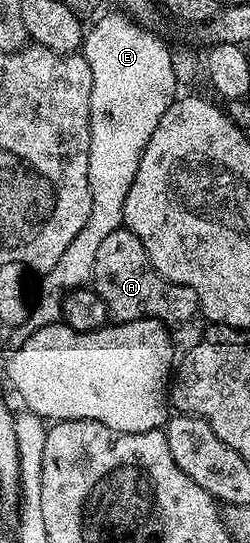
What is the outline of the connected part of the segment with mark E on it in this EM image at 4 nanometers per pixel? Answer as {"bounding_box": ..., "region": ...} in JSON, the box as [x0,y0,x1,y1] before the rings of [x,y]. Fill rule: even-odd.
{"bounding_box":[19,16,178,337],"region":[[[104,16],[89,27],[84,34],[82,55],[90,66],[90,150],[88,151],[88,185],[90,186],[90,218],[86,218],[86,226],[78,230],[74,242],[66,246],[62,258],[50,269],[43,273],[40,284],[40,301],[35,301],[29,311],[27,320],[19,325],[21,337],[28,337],[40,327],[57,323],[62,316],[64,295],[73,292],[75,288],[83,288],[92,280],[92,271],[98,258],[98,246],[103,240],[121,228],[124,222],[124,203],[126,194],[130,194],[130,182],[134,182],[134,174],[138,174],[138,162],[144,153],[146,142],[150,142],[150,134],[158,126],[162,114],[177,99],[176,84],[178,77],[174,74],[171,47],[167,48],[158,37],[144,28],[139,28],[132,20],[124,16]]]}

